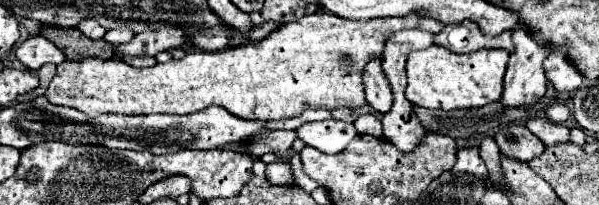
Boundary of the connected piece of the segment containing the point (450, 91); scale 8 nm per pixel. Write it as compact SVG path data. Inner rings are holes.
M431 45L423 51L413 51L407 59L405 95L415 105L443 111L481 107L499 101L503 93L503 73L507 59L509 51L505 49L479 49L467 55L459 55L445 47Z

